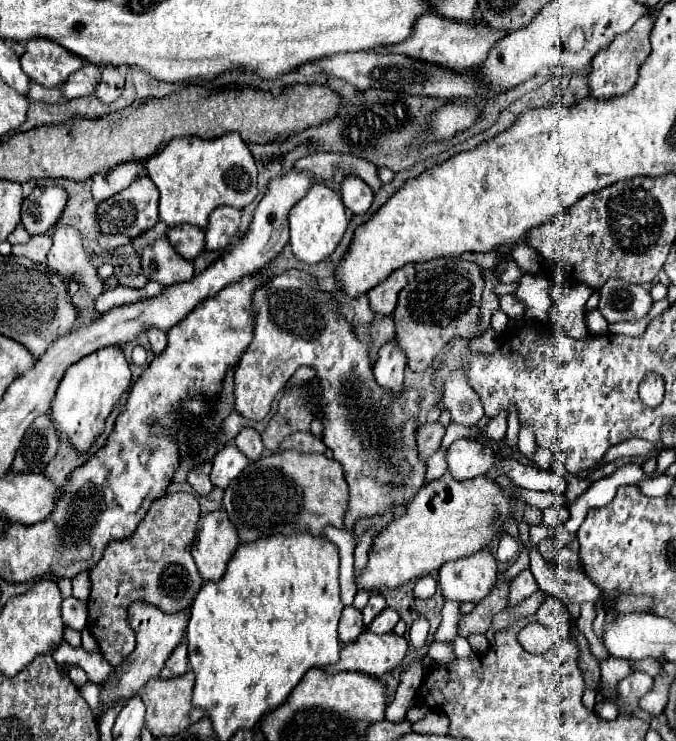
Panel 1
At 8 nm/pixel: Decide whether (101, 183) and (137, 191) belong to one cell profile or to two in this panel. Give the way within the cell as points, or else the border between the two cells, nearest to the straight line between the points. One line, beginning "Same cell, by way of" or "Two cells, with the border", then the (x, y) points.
Two cells, with the border (97, 205), (104, 203), (108, 198), (128, 188), (144, 172)

